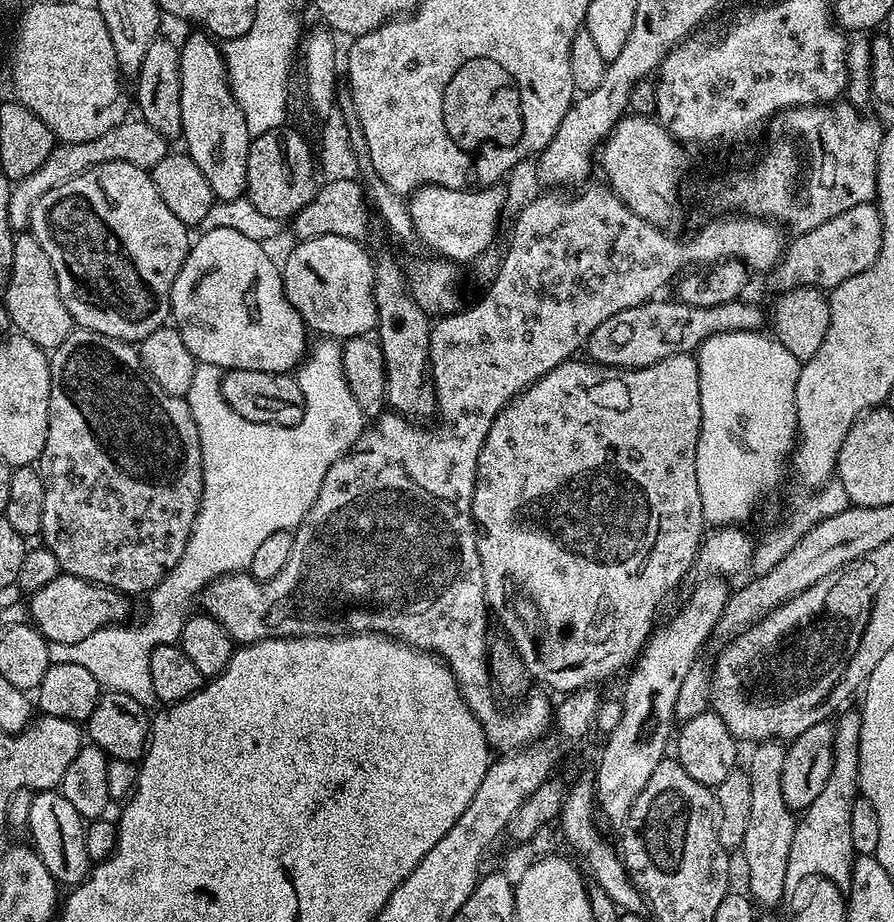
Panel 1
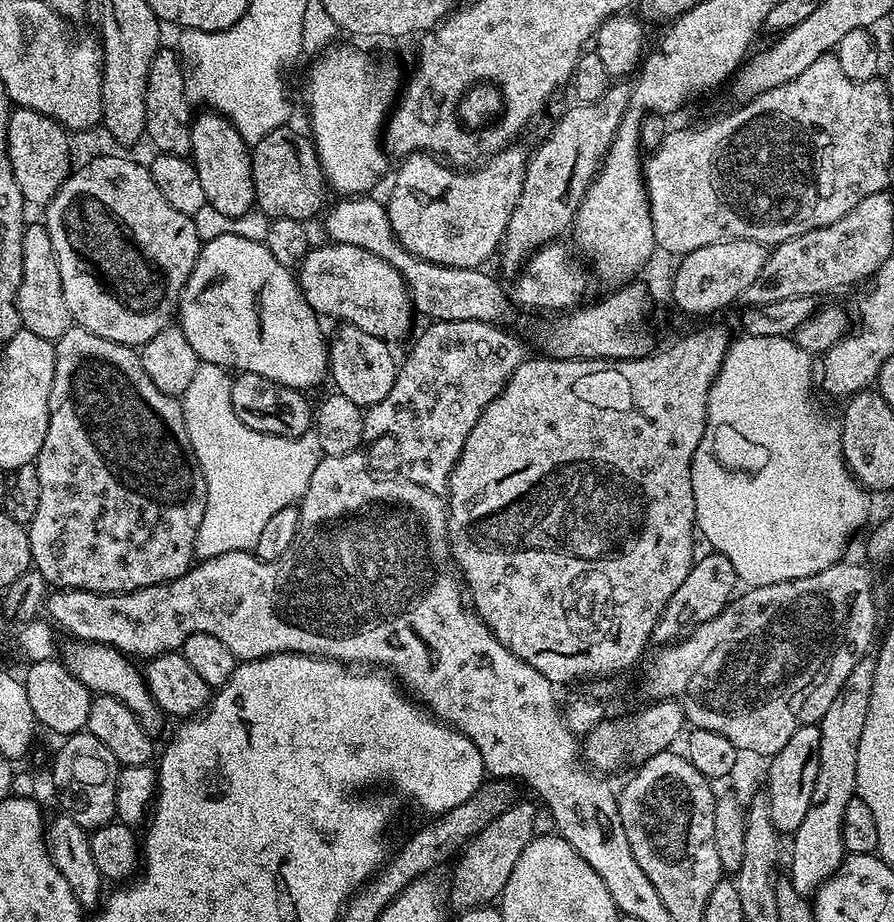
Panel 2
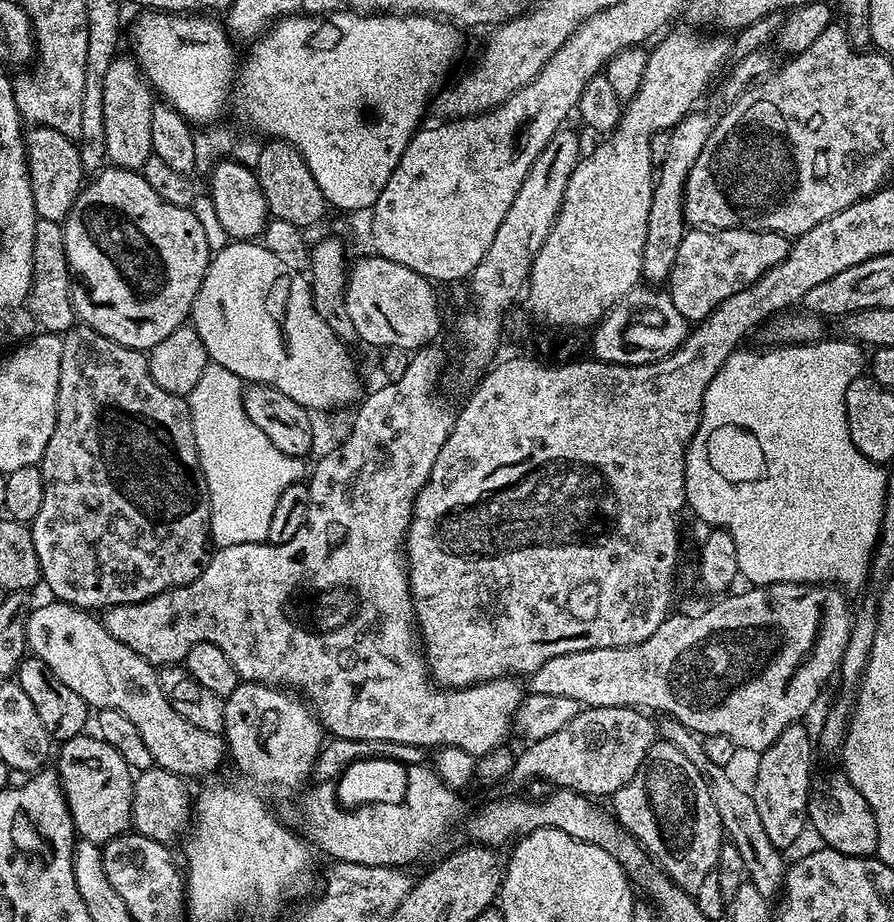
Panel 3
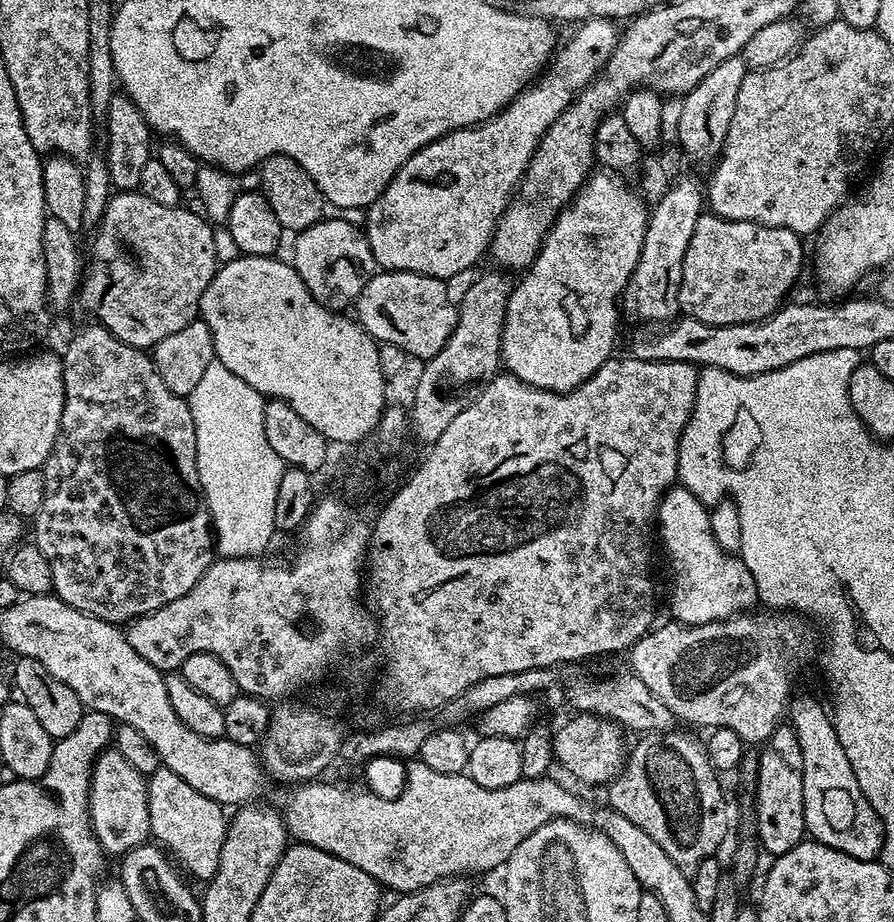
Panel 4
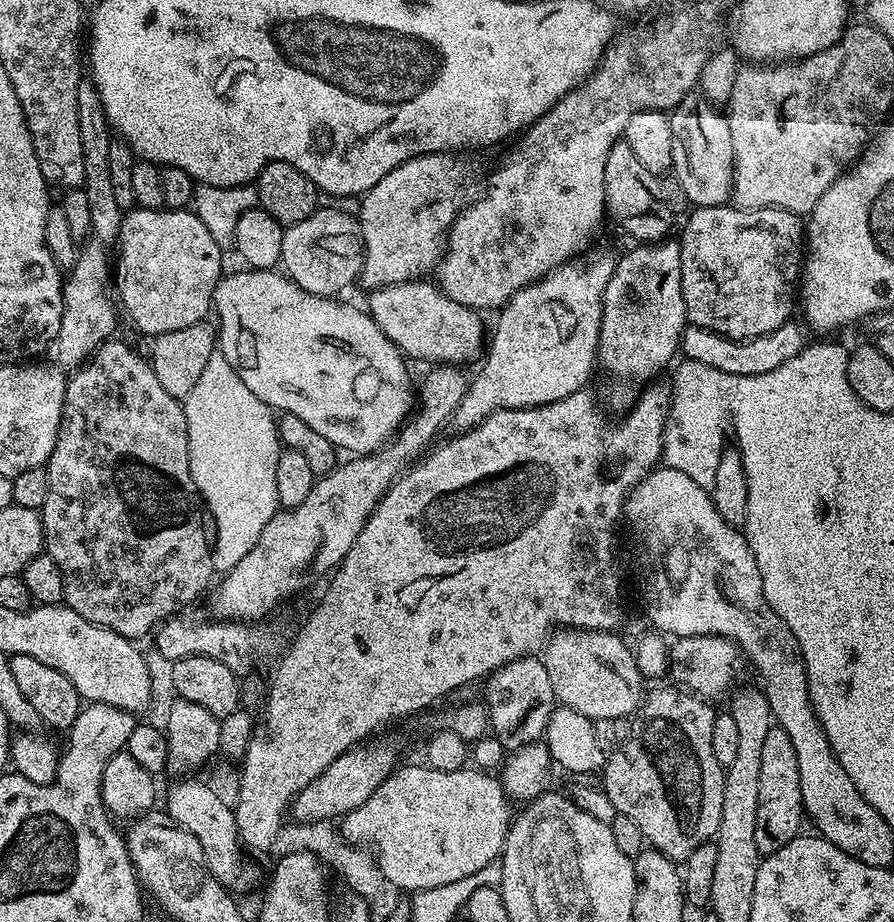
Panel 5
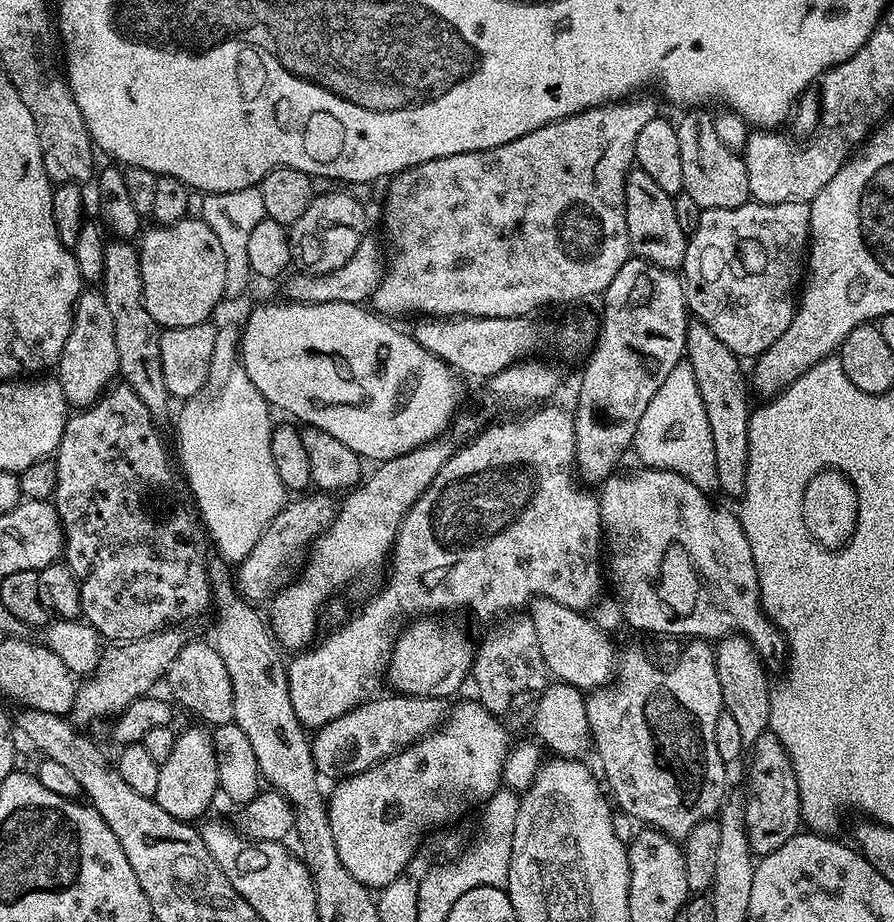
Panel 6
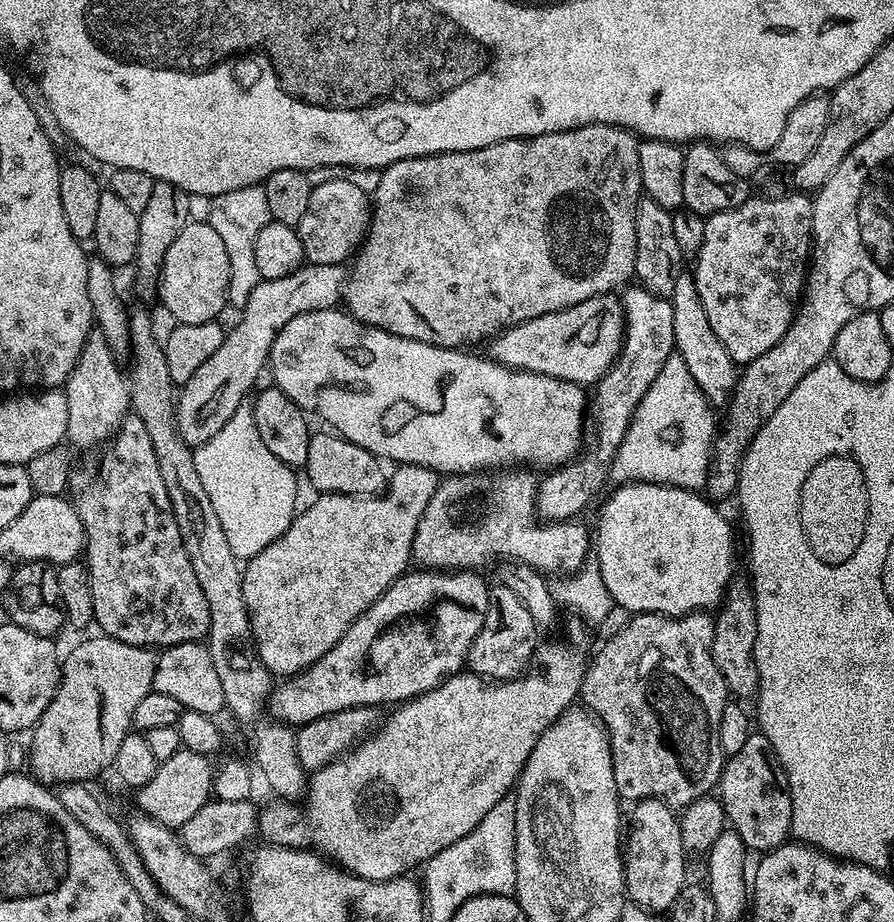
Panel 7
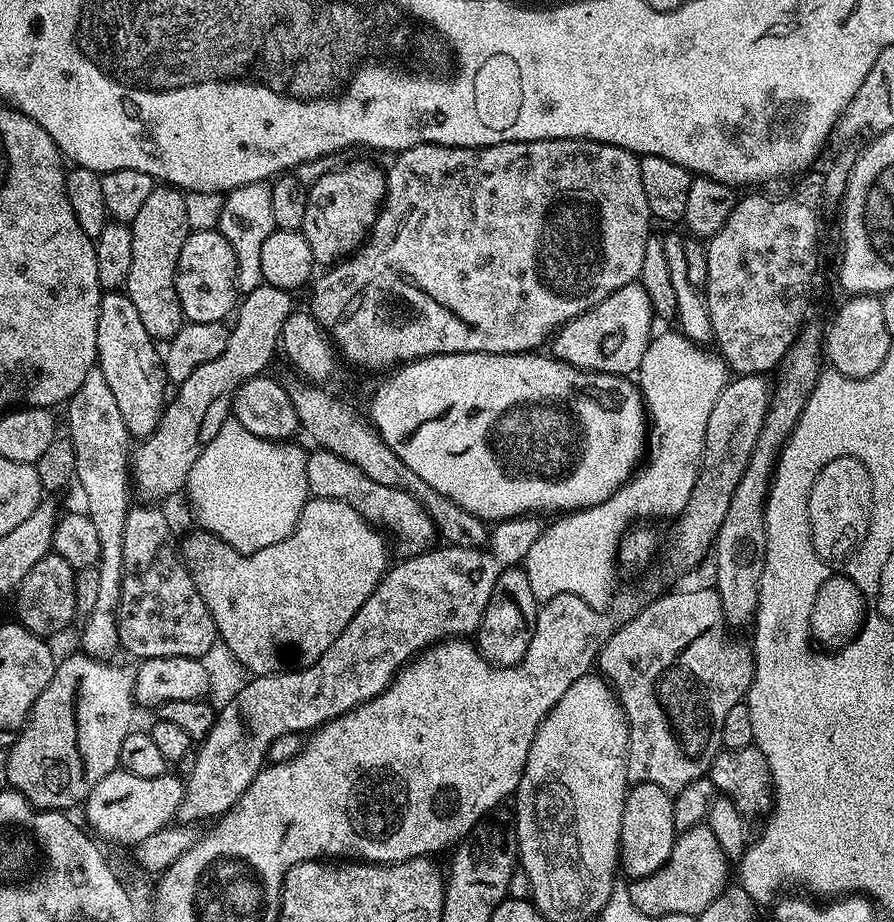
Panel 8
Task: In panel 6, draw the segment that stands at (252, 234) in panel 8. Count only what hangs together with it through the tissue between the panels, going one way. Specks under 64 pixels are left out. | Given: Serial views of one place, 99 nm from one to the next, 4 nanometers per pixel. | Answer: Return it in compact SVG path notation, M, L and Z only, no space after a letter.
M259 187L246 190L230 190L214 192L204 196L202 202L202 219L214 230L218 243L222 246L222 254L226 254L226 286L224 295L230 301L236 300L248 288L248 280L253 279L250 266L249 248L250 234L254 226L265 219L262 206L262 194Z

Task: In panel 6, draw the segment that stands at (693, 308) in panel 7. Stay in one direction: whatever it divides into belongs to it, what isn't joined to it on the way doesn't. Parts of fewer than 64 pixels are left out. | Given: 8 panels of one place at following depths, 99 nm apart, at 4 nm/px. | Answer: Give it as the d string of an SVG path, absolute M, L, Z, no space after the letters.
M695 318L689 319L686 330L686 362L694 370L694 382L698 382L698 394L706 406L706 422L710 422L710 438L714 442L714 466L719 491L728 496L743 497L746 490L746 466L750 458L748 437L748 396L750 384L746 372L740 369L741 357L735 356L730 346L714 338L710 326Z

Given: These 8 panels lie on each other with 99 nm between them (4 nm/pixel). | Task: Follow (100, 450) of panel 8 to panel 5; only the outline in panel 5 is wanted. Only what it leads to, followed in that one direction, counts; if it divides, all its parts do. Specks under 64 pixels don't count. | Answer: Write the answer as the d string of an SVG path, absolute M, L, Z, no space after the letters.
M96 240L85 241L77 251L65 279L64 308L58 334L50 348L55 363L64 370L75 370L96 351L96 348L113 337L116 314L108 300L108 258L105 247Z

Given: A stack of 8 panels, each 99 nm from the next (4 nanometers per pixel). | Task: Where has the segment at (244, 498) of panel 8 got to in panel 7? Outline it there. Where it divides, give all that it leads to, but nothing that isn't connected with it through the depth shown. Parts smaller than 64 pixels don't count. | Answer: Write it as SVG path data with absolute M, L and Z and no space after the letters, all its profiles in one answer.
M241 406L234 410L234 418L194 452L198 478L206 486L206 494L214 502L214 514L222 522L226 542L238 558L251 558L260 549L270 546L290 525L292 508L293 469L285 468L261 444L258 426L252 422L252 409Z

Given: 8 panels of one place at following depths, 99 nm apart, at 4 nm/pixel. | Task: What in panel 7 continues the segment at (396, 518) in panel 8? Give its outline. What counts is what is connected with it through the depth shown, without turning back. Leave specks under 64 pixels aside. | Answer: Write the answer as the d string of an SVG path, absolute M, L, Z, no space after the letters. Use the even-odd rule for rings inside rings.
M313 431L310 450L306 450L303 471L308 472L308 480L317 493L333 492L347 496L378 496L386 487L386 468L370 450L331 431ZM384 468L385 472L384 472Z

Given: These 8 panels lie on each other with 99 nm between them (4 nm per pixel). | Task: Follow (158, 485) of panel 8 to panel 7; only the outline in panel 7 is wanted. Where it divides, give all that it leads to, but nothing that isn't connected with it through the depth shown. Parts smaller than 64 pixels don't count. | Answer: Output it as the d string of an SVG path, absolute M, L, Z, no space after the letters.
M305 263L286 278L261 279L258 286L254 286L250 298L246 298L246 306L242 308L242 318L235 326L225 331L222 346L218 346L215 354L206 358L206 362L198 366L197 373L179 389L176 396L176 425L185 444L199 446L210 442L210 438L214 438L214 434L218 434L218 430L222 430L222 426L226 426L226 422L234 418L234 410L238 410L245 403L244 395L248 391L251 393L257 387L256 379L263 372L265 375L269 367L268 355L272 353L274 338L278 338L282 326L286 326L286 322L290 322L290 318L298 314L310 314L314 310L337 307L344 299L349 275L349 269L344 264Z

